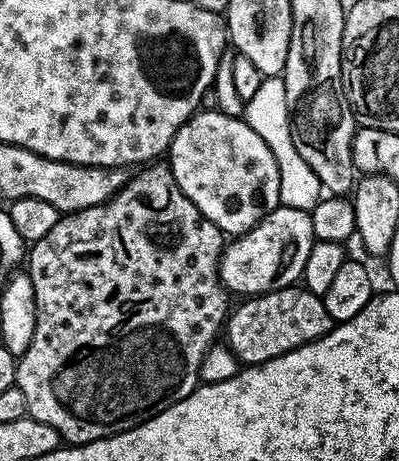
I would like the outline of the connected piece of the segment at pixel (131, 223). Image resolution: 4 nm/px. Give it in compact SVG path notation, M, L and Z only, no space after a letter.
M150 163L138 172L142 171L135 177L133 174L120 192L100 203L96 209L59 216L56 227L52 227L44 239L33 242L28 249L28 272L32 287L36 287L36 331L32 335L32 343L28 343L28 351L18 358L17 387L24 391L24 400L28 403L27 414L40 423L48 423L48 427L55 429L59 438L70 445L87 445L89 441L104 439L113 433L136 427L198 388L200 363L211 345L215 344L217 337L214 336L226 317L227 294L218 278L218 264L224 248L222 230L199 211L196 203L192 203L184 191L180 191L169 164Z

